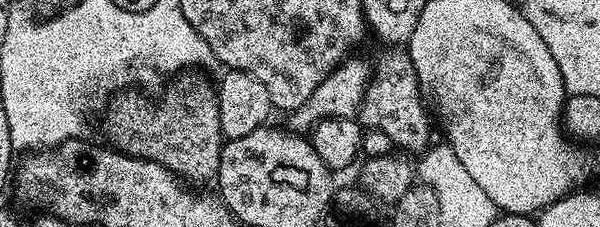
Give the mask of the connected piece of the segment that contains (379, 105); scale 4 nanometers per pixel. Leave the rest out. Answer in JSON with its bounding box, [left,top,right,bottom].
[359,48,433,152]

